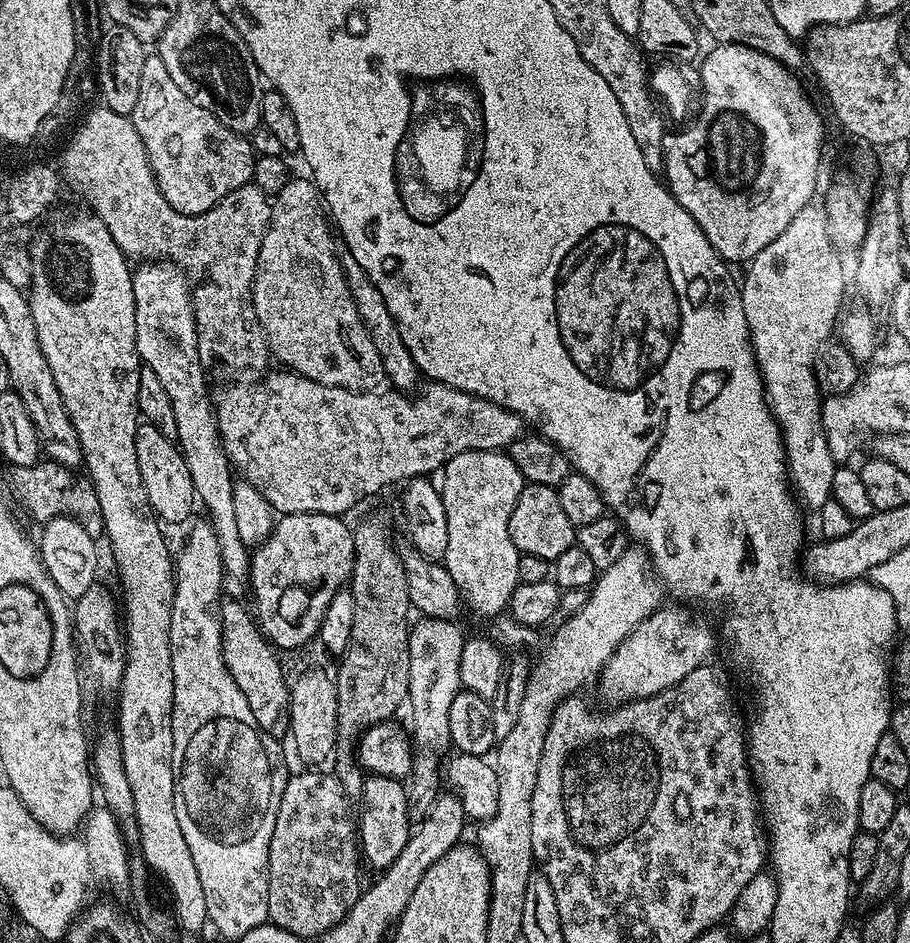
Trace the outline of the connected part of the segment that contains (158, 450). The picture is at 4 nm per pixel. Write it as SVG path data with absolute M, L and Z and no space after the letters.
M141 423L136 430L136 453L138 470L142 470L142 486L146 486L146 498L153 512L165 525L182 523L191 514L192 503L195 505L198 497L190 470L186 470L184 455L173 437L162 434L162 430L152 424Z

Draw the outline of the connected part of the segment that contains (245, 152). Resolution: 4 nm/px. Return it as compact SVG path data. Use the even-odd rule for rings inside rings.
M158 54L144 57L138 106L134 106L130 119L138 130L138 138L142 138L142 146L146 146L148 161L156 175L156 185L162 190L166 202L174 206L174 210L187 216L197 216L220 204L226 194L252 183L257 154L252 148L251 139L222 126L220 119L210 114L210 110L202 110L198 102L190 102L190 98L186 98L186 94L180 89L180 84L170 78L170 70L166 70L166 62L162 62Z

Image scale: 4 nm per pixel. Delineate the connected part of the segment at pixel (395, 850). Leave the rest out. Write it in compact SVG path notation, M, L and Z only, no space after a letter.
M365 775L358 804L358 846L363 859L367 862L369 860L376 870L386 869L394 862L394 858L398 858L398 854L402 854L402 846L406 846L410 835L407 787L389 776Z

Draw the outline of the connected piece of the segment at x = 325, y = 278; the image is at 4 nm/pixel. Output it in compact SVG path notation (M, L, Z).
M290 178L271 201L271 206L272 217L262 238L262 246L258 250L258 262L252 283L254 310L264 337L268 339L269 353L275 359L277 356L284 363L281 365L285 369L319 384L345 388L351 392L379 389L386 380L384 367L378 358L378 350L374 350L374 342L370 342L368 328L362 326L362 318L358 318L358 306L354 306L354 298L350 298L350 286L346 286L338 244L315 184L308 178Z

